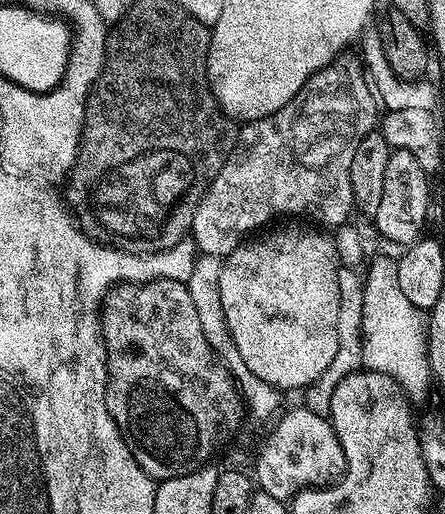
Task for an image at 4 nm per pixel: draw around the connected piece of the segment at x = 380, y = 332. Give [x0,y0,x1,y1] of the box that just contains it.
[362,256,429,395]

